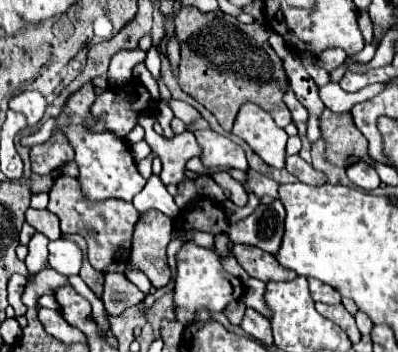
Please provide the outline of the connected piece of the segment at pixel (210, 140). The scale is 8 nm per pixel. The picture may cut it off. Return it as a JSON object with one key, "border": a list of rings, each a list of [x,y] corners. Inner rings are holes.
{"border":[[[194,131],[194,135],[202,149],[200,161],[204,167],[216,171],[228,171],[228,169],[248,171],[244,149],[238,143],[214,131]]]}

